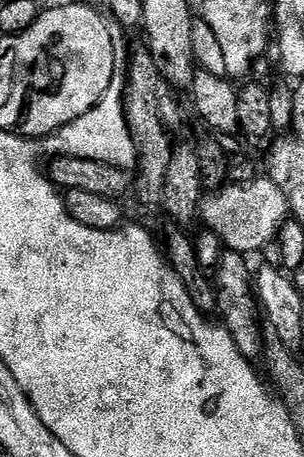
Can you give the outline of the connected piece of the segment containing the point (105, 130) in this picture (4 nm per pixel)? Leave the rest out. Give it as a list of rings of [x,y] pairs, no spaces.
[[[122,55],[115,56],[114,74],[108,91],[104,91],[100,103],[96,103],[96,107],[92,107],[92,111],[80,115],[80,119],[68,123],[49,138],[48,144],[50,144],[51,154],[96,159],[109,165],[137,162],[138,152],[132,143],[132,135],[128,131],[128,123],[122,106],[127,68],[127,58],[122,58]]]

